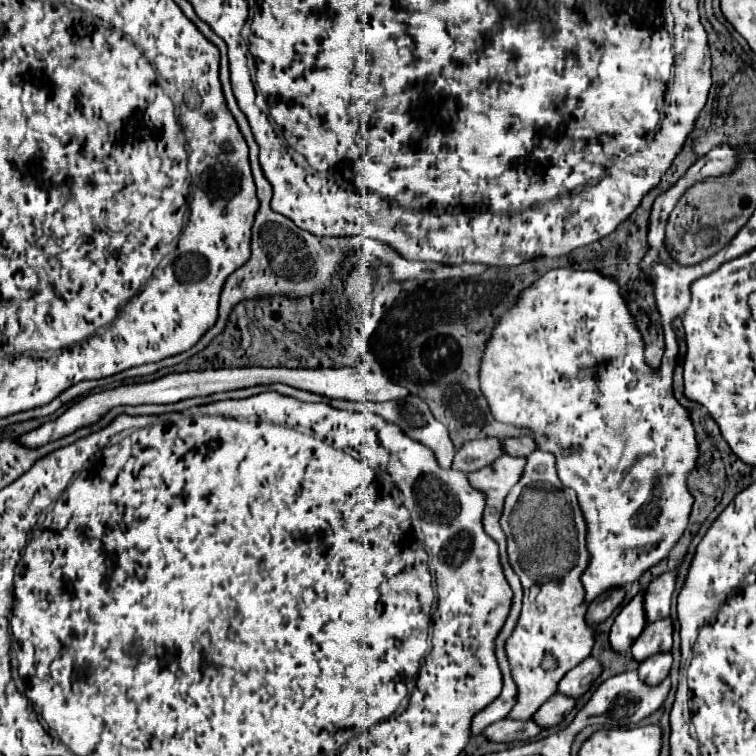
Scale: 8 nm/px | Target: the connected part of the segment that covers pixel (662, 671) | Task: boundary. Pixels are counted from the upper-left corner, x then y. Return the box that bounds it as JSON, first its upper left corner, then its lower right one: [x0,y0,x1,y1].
[637,653,671,685]

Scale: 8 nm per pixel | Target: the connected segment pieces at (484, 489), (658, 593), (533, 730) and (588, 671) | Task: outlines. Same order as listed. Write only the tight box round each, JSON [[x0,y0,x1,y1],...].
[[467,455,525,599],[643,571,675,623],[483,719,541,743],[557,657,601,697]]

